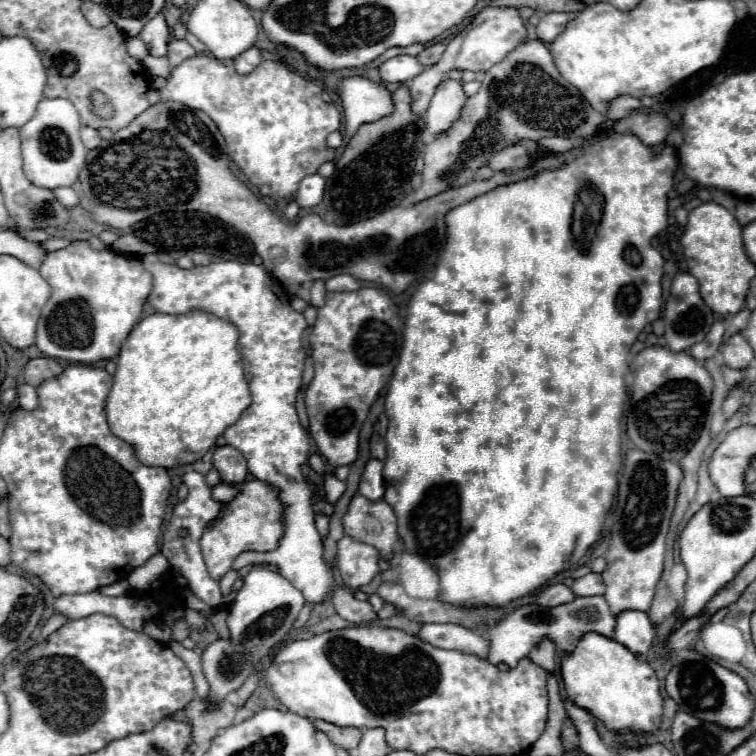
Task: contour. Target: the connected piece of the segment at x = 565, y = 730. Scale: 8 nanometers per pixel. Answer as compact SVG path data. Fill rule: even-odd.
M568 717L562 725L562 743L564 743L564 751L576 751L578 749L578 731Z

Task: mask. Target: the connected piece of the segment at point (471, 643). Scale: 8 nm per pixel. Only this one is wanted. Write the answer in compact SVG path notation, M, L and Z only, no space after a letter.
M426 623L420 629L420 639L434 647L462 651L480 659L488 655L488 639L484 639L484 635L452 623Z

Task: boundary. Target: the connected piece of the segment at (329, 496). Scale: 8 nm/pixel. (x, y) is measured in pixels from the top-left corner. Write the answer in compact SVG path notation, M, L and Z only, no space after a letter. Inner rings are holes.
M327 474L324 477L324 490L327 501L335 504L345 491L345 483L334 475Z

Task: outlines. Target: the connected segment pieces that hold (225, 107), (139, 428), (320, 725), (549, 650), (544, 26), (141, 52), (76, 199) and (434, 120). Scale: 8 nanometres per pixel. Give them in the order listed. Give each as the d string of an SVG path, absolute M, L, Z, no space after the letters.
M208 55L190 57L190 59L186 59L184 63L180 63L178 67L174 67L172 73L170 73L170 79L168 79L166 87L160 89L160 101L176 101L176 103L182 103L182 105L186 105L186 107L190 107L190 109L204 111L204 113L218 125L220 133L222 133L224 139L226 139L226 147L228 147L230 159L244 171L244 175L250 179L250 183L254 183L254 185L270 185L270 187L272 187L272 195L274 195L274 197L282 197L282 199L292 199L294 193L298 191L298 183L300 183L306 175L316 173L322 163L334 159L334 149L328 149L328 147L326 147L326 137L328 137L332 131L336 131L336 129L340 127L340 113L338 113L338 109L336 109L332 103L322 101L320 95L322 95L322 89L320 89L316 83L312 83L312 81L304 79L302 75L290 71L290 69L288 69L286 65L282 65L280 61L262 61L262 63L256 67L256 71L252 71L250 75L240 75L240 73L236 73L230 65L218 61L216 57L208 57Z
M196 309L184 315L152 313L144 317L132 329L118 355L114 385L106 399L110 431L130 443L136 449L140 463L150 467L180 467L204 457L206 451L216 445L216 439L224 429L236 423L242 411L252 403L236 345L236 327L208 311Z
M314 721L314 727L322 733L328 735L328 739L340 747L340 749L346 749L346 751L352 751L358 747L360 743L360 737L362 737L362 731L360 729L354 729L354 727L338 727L338 725L332 725L332 723L326 723L326 721Z
M542 639L532 651L530 651L530 659L532 663L536 663L538 667L542 667L544 671L552 673L554 665L556 665L556 645L550 639Z
M546 13L546 15L542 15L542 19L536 27L538 39L542 43L552 43L552 39L556 39L556 35L560 35L560 31L564 31L568 21L570 21L568 13Z
M132 37L132 39L128 39L128 53L130 53L136 61L142 61L142 59L148 55L148 49L144 47L144 43L142 43L138 37Z
M60 187L60 189L54 191L54 195L56 195L56 199L58 199L64 207L68 207L68 209L74 209L74 207L82 205L80 193L76 193L72 187Z
M446 79L438 87L436 95L432 97L424 113L426 129L432 135L442 135L444 131L448 131L448 127L452 127L456 119L460 119L460 111L464 103L466 103L466 95L462 91L462 85L452 79Z

